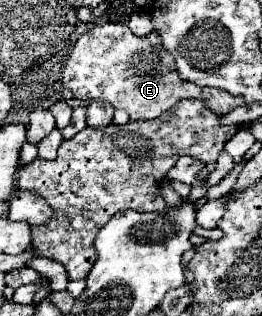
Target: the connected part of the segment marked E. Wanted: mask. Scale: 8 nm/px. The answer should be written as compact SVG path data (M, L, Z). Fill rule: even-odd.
M127 22L97 25L89 33L81 35L67 59L61 81L77 99L107 101L115 109L125 109L129 119L161 117L181 99L201 99L219 115L225 115L245 103L241 97L225 93L223 89L197 87L189 81L181 81L173 57L165 53L163 47L151 45L147 37L133 35Z

